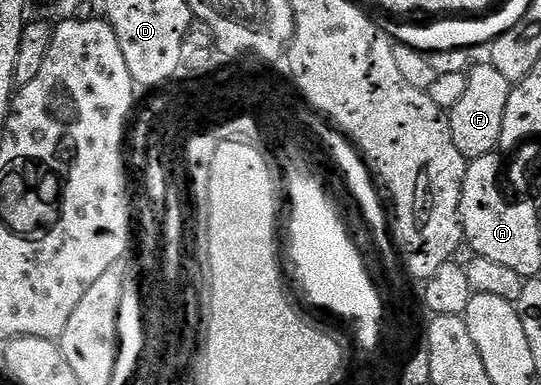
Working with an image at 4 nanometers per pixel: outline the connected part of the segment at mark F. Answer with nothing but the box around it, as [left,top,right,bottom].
[448,62,514,162]

